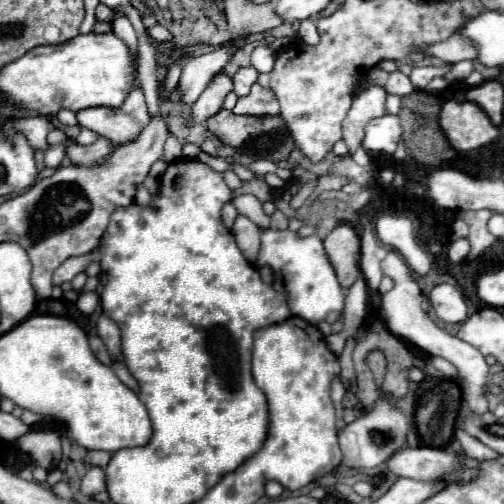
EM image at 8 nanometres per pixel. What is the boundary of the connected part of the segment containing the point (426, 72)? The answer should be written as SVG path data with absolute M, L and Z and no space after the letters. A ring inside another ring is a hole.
M448 65L446 67L414 67L412 69L412 75L410 75L410 81L416 89L426 89L426 85L434 79L434 77L442 77L444 73L448 71Z

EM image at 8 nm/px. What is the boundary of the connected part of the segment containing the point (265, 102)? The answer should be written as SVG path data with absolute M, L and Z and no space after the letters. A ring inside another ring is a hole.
M256 83L248 97L238 99L232 113L252 115L252 117L272 117L272 115L278 115L278 101L270 89L264 89Z

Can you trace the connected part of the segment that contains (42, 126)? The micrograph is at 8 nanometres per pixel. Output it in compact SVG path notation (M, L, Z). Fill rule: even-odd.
M42 115L18 117L14 119L14 123L6 123L6 127L2 127L2 135L10 135L10 131L22 131L22 135L30 139L30 147L34 147L34 151L46 151L46 147L50 147L46 143L46 135L52 129L54 123Z

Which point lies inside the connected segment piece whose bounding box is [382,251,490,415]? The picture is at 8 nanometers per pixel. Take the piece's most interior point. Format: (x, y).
(405, 317)

